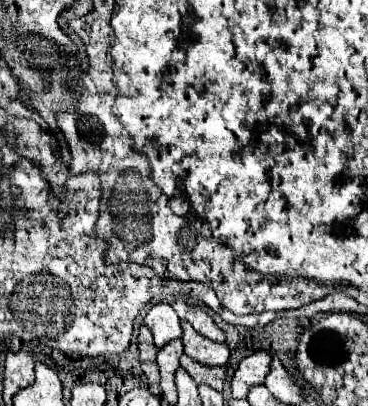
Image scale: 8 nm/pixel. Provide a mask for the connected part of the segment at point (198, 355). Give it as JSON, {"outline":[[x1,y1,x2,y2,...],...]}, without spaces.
{"outline":[[182,323,182,343,184,343,184,353,188,357,208,367,226,365,230,355,224,343,210,343,208,339,202,339,202,335,198,335,194,327,190,327,190,323]]}

